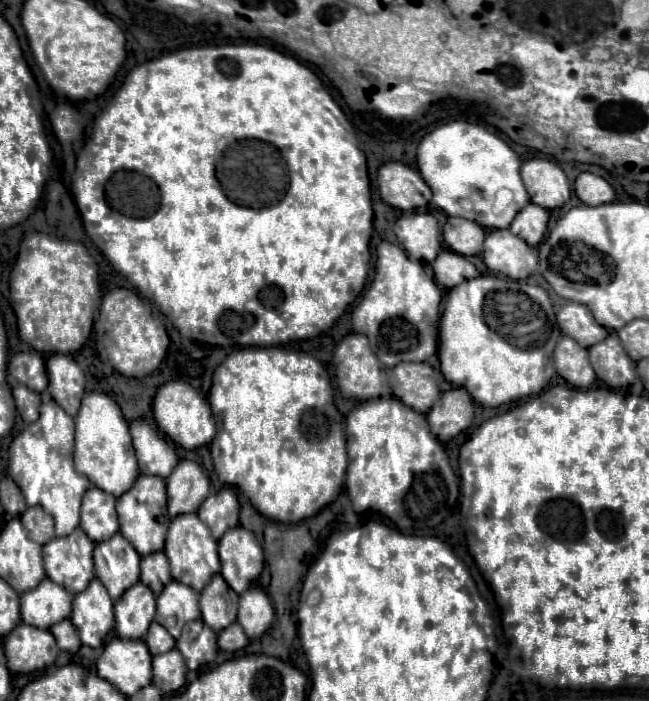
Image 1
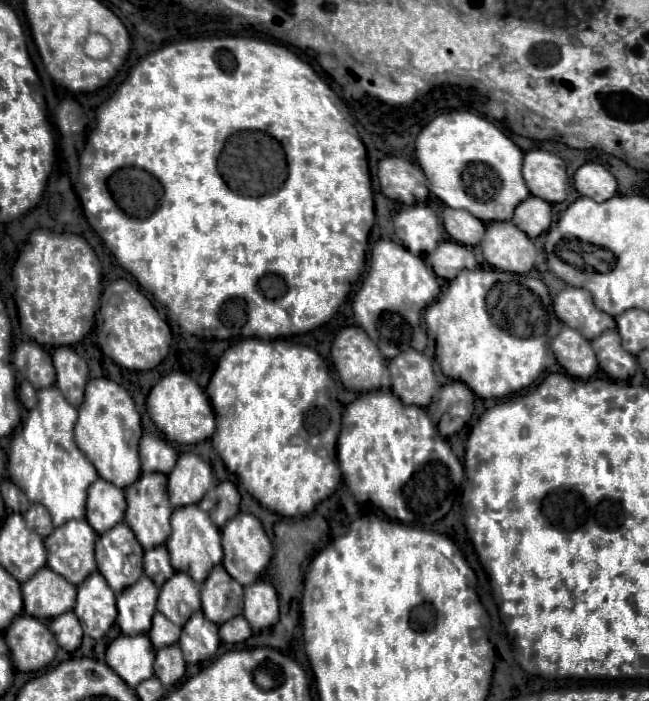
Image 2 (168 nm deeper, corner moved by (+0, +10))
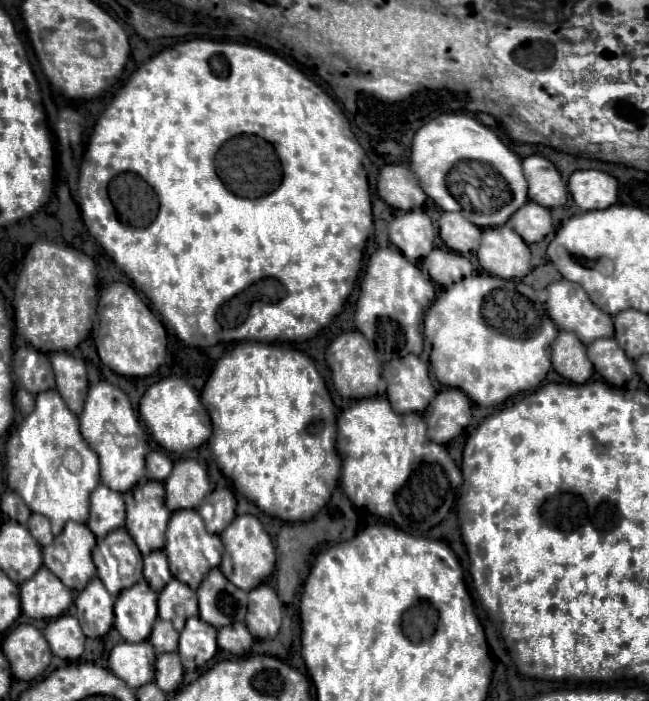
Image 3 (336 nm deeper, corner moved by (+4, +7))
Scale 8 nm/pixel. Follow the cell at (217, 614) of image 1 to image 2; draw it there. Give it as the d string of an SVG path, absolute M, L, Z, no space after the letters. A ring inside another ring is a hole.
M218 564L202 584L202 612L216 624L242 614L242 586Z

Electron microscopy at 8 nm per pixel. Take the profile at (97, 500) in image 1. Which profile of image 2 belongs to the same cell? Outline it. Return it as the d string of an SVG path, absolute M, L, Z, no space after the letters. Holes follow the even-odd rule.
M98 478L88 488L88 500L86 500L86 520L90 526L104 534L118 522L122 522L126 510L124 502L124 490L116 488L114 484L106 482L104 478Z

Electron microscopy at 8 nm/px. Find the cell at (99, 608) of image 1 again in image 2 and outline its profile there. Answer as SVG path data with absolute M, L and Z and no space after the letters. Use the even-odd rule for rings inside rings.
M94 572L82 586L78 586L78 600L74 606L74 614L82 622L84 634L98 640L116 620L116 600L110 586L102 574Z

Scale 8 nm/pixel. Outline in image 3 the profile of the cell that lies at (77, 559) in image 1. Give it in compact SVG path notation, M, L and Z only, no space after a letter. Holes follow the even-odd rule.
M70 521L54 541L42 549L44 565L68 587L82 591L96 575L92 549L96 545L94 533L84 523Z

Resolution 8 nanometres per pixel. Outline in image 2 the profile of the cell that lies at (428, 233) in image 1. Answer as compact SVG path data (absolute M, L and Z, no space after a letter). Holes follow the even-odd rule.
M426 204L402 208L394 218L394 230L412 254L434 252L442 234L436 212Z

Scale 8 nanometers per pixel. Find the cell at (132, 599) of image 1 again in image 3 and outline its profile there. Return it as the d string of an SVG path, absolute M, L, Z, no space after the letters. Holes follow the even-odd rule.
M142 579L136 585L132 585L130 589L124 589L114 605L114 627L118 629L118 633L126 639L126 641L146 641L150 635L150 629L156 621L156 599L158 593L152 591L148 587L148 583Z

